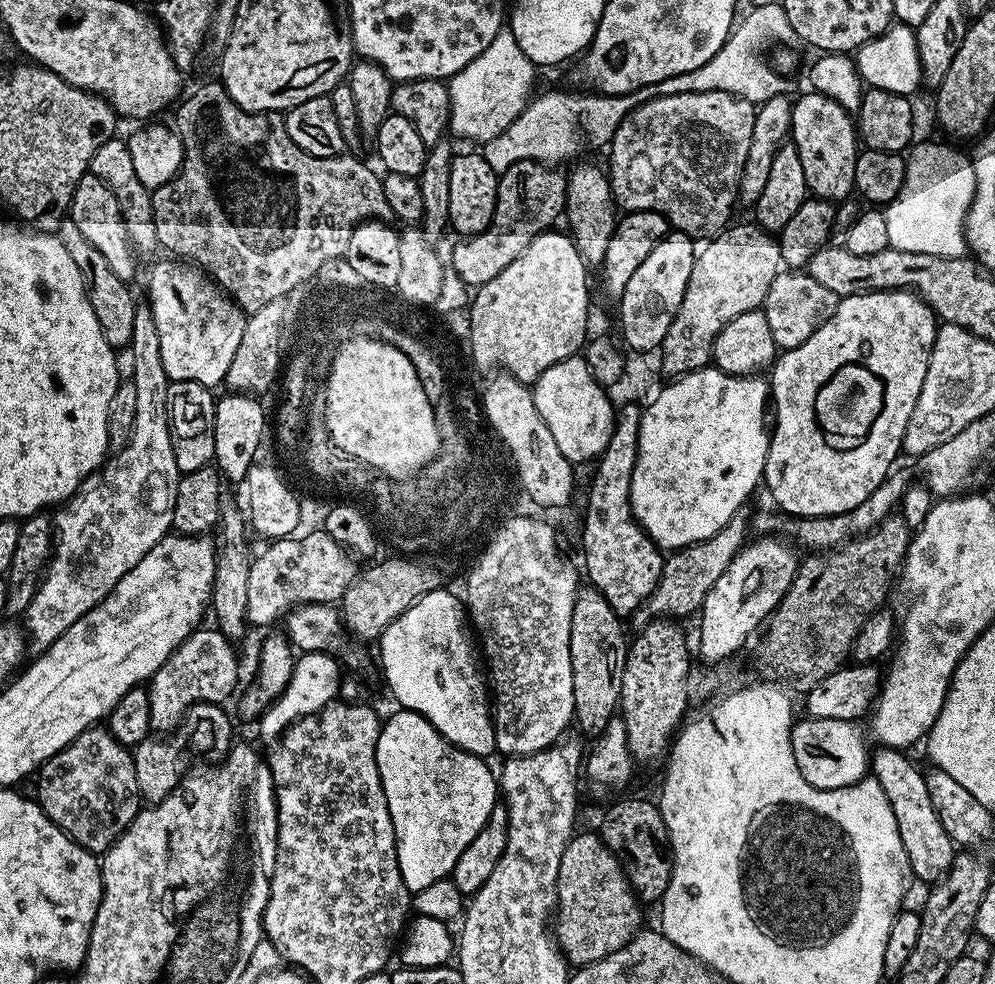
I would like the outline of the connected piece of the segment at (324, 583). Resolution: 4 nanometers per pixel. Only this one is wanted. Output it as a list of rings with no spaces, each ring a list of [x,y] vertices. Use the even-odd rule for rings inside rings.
[[[323,530],[308,532],[305,536],[293,534],[271,541],[269,548],[255,553],[250,566],[246,606],[247,621],[253,629],[268,628],[300,604],[336,604],[344,591],[355,582],[358,567],[352,561],[353,553]]]

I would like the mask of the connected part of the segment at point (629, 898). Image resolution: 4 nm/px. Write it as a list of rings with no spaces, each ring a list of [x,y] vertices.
[[[595,831],[584,832],[573,835],[569,840],[566,850],[562,854],[562,866],[558,866],[558,886],[556,887],[556,910],[554,913],[554,935],[556,943],[560,945],[560,950],[563,952],[569,965],[579,966],[581,964],[589,964],[598,958],[606,958],[606,954],[614,954],[614,950],[622,950],[622,946],[626,946],[626,942],[630,942],[630,938],[641,931],[640,924],[640,908],[641,901],[636,899],[636,893],[632,890],[632,885],[628,882],[628,877],[625,876],[621,861],[614,855],[610,849],[600,841],[599,835]]]

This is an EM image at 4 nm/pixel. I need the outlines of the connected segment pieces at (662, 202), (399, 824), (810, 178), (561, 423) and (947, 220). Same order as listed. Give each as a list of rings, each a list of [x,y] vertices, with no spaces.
[[[694,92],[655,96],[652,100],[637,105],[618,126],[617,132],[614,133],[610,143],[612,153],[608,156],[608,164],[606,163],[606,175],[612,185],[612,194],[617,209],[624,214],[629,212],[661,212],[668,218],[669,225],[675,231],[684,233],[685,236],[693,238],[719,236],[725,228],[729,227],[730,221],[733,219],[733,217],[731,218],[732,203],[735,205],[738,200],[742,170],[746,166],[746,154],[750,154],[755,117],[756,108],[752,102],[726,92]]]
[[[396,710],[389,720],[383,721],[376,747],[376,761],[380,785],[386,794],[390,818],[394,822],[402,882],[409,893],[424,892],[428,887],[431,889],[451,877],[462,850],[474,842],[478,830],[482,830],[482,826],[492,819],[492,811],[498,807],[497,777],[493,769],[491,772],[484,765],[487,763],[481,757],[455,748],[425,716],[407,710]]]
[[[815,90],[808,93],[792,105],[791,143],[796,145],[798,158],[802,158],[802,174],[806,174],[806,186],[813,197],[839,202],[848,195],[853,195],[856,183],[854,182],[854,166],[858,155],[858,128],[853,117],[834,98],[824,96]]]
[[[577,354],[550,366],[534,381],[532,397],[538,406],[538,414],[550,426],[554,442],[567,460],[580,466],[583,460],[595,461],[606,450],[612,428],[616,425],[617,409],[607,396],[605,385],[590,370],[587,359]]]
[[[915,144],[906,156],[902,190],[883,209],[890,234],[888,243],[898,250],[944,256],[947,260],[963,256],[969,251],[964,220],[976,193],[975,163],[952,148]]]

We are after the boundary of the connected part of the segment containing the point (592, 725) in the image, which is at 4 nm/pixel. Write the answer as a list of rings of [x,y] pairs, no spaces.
[[[584,586],[574,598],[574,618],[570,622],[570,666],[574,678],[574,717],[575,727],[581,728],[588,738],[595,738],[606,730],[606,722],[610,722],[620,707],[622,694],[622,672],[626,667],[629,637],[624,637],[621,617],[617,616],[610,602],[602,598],[602,594],[594,587]]]

